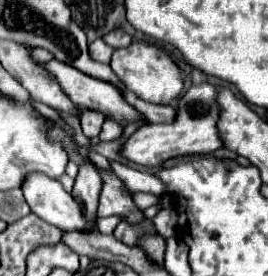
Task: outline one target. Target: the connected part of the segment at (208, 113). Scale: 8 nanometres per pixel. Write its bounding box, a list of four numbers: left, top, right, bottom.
[120,83,222,169]

